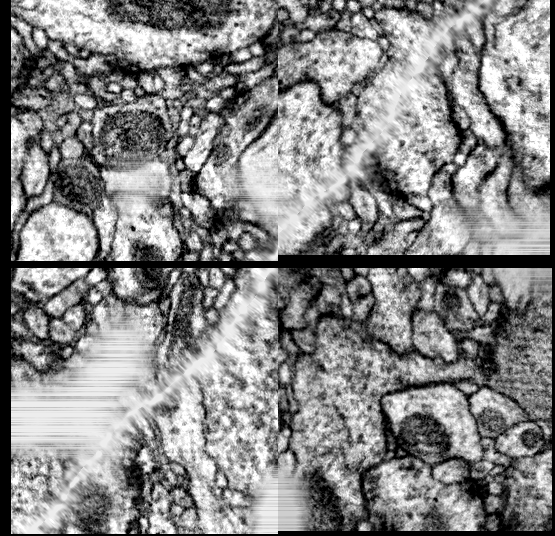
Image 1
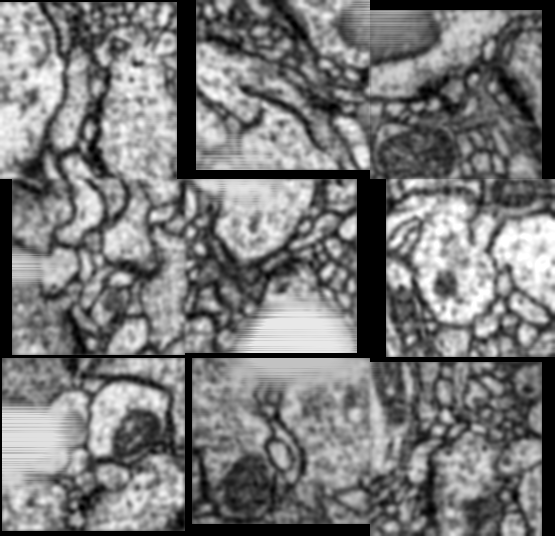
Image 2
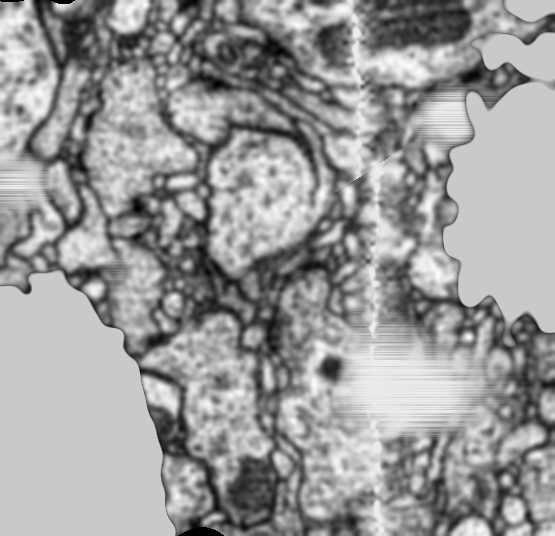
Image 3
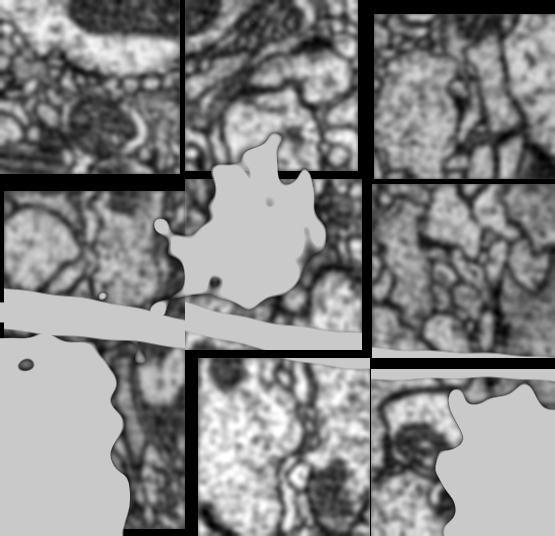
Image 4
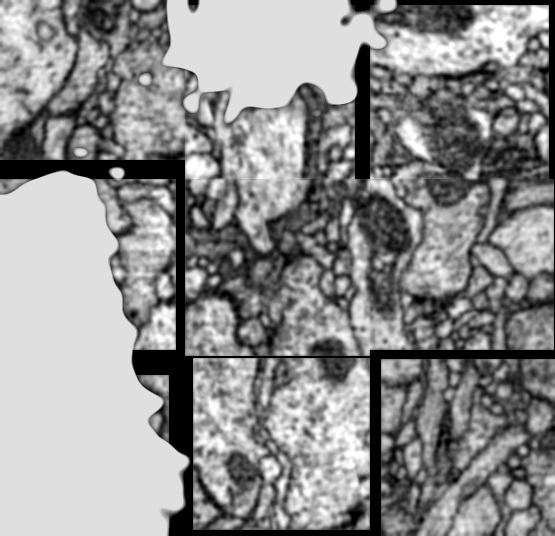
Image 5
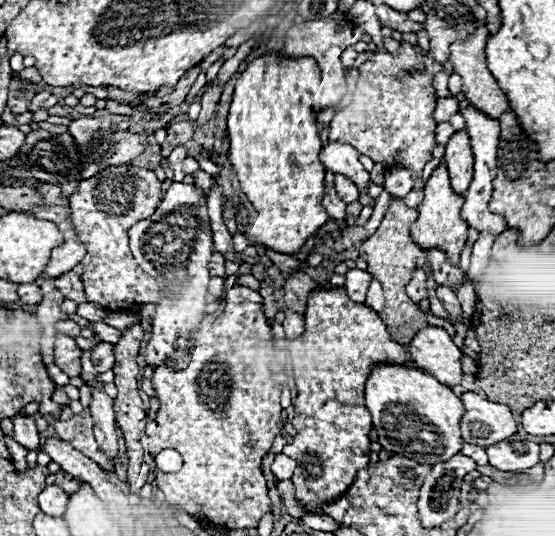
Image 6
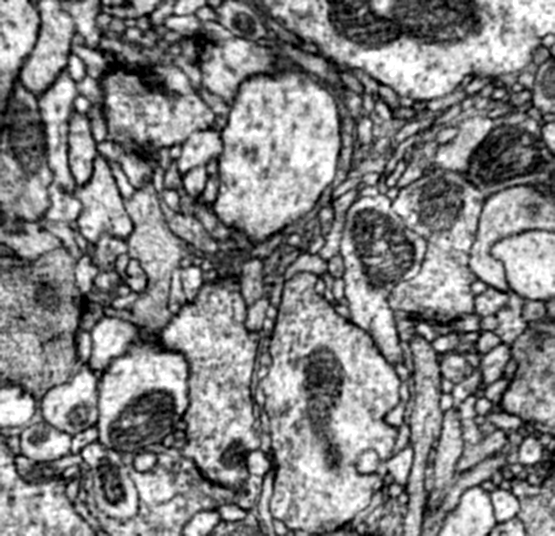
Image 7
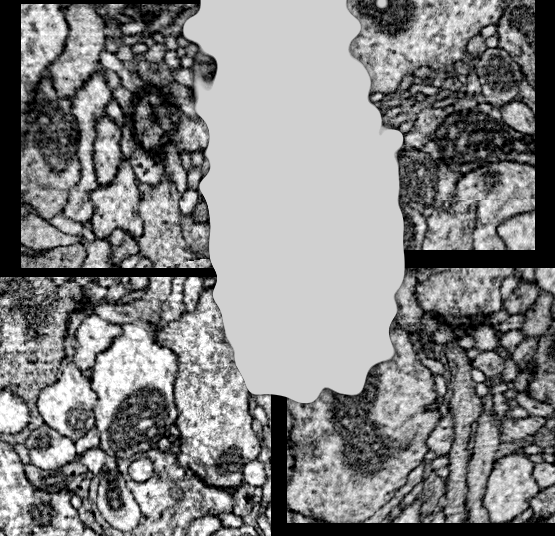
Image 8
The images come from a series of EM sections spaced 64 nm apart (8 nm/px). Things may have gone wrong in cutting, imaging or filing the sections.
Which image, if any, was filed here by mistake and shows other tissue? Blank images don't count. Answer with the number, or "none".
none

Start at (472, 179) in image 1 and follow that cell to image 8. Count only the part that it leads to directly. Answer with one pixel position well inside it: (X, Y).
(107, 155)

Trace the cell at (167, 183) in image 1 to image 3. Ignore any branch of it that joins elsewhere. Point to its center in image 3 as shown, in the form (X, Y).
(435, 156)

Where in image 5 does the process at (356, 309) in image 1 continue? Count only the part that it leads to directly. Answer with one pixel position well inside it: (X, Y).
(164, 289)

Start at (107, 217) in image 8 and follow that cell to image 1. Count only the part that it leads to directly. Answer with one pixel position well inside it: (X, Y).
(447, 232)

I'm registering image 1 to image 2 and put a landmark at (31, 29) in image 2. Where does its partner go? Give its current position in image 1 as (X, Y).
(511, 22)

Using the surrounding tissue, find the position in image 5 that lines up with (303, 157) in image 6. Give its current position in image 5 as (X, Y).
(230, 131)

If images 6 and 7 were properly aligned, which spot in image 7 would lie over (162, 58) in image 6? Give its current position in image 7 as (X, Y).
(416, 67)

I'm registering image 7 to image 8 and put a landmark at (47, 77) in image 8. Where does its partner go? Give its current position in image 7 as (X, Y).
(21, 67)

